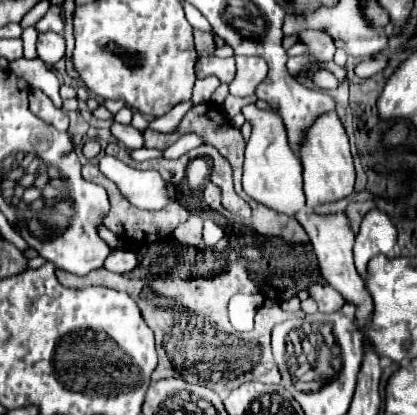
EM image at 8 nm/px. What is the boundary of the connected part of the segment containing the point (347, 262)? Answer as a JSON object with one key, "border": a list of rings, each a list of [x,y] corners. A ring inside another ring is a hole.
{"border":[[[307,213],[305,217],[297,217],[303,225],[303,229],[307,231],[311,245],[315,249],[315,255],[319,259],[319,267],[321,267],[321,275],[327,279],[329,285],[333,285],[349,303],[357,305],[357,321],[359,325],[365,325],[365,321],[369,321],[369,313],[371,313],[371,301],[369,301],[369,293],[365,293],[363,287],[363,279],[357,273],[355,265],[353,265],[353,231],[349,227],[349,221],[343,213],[335,213],[335,215],[315,215],[315,213]]]}

